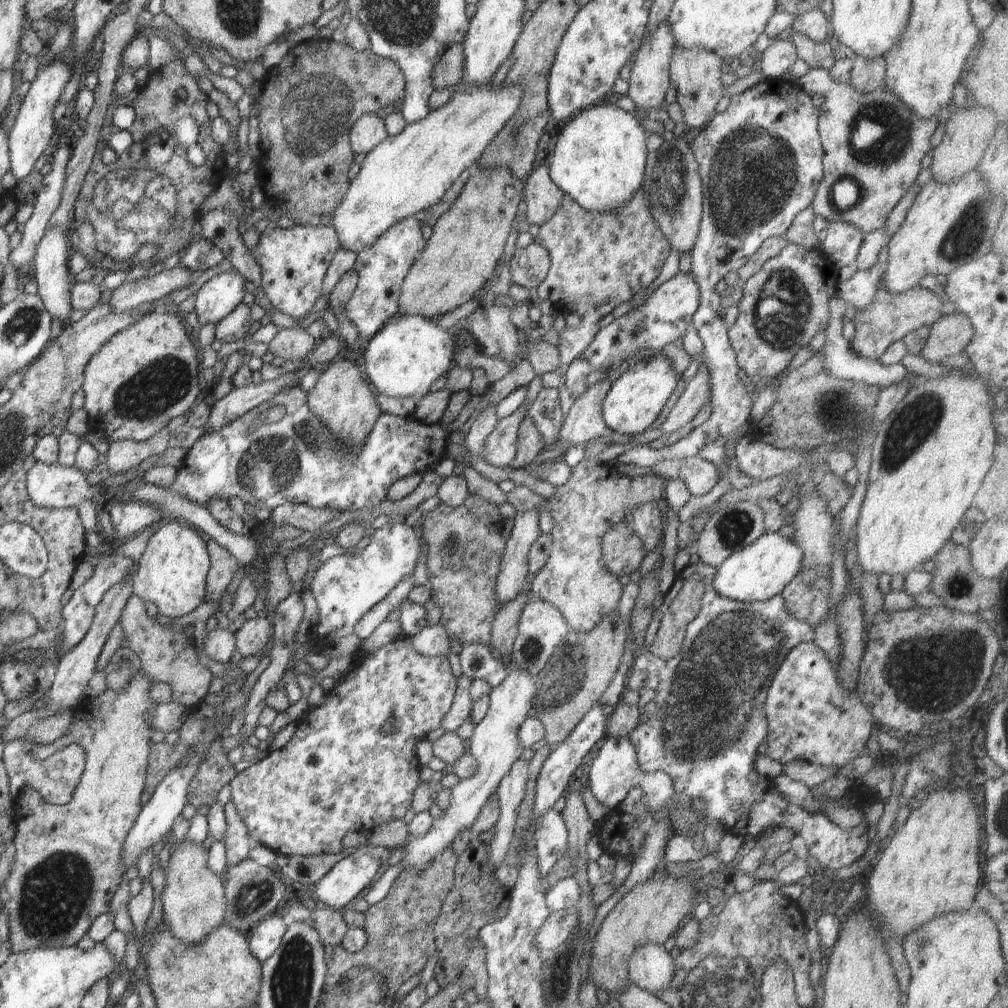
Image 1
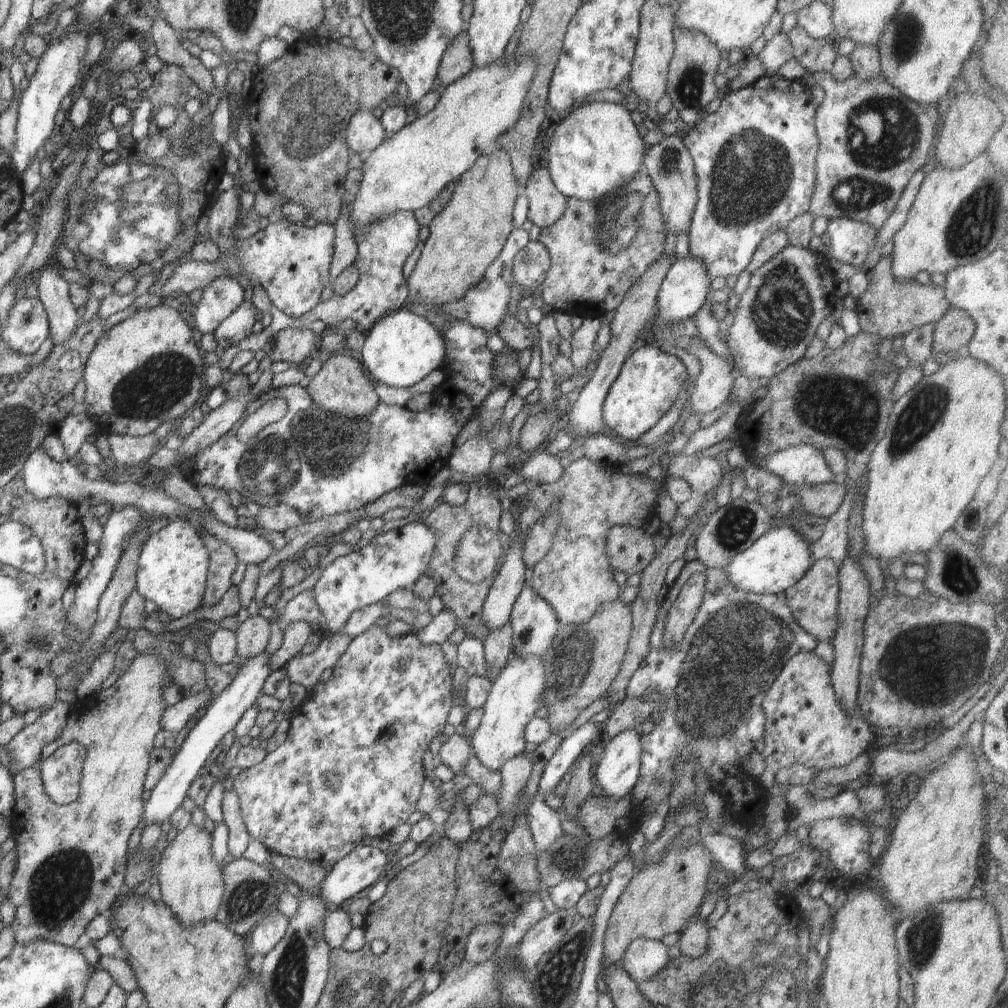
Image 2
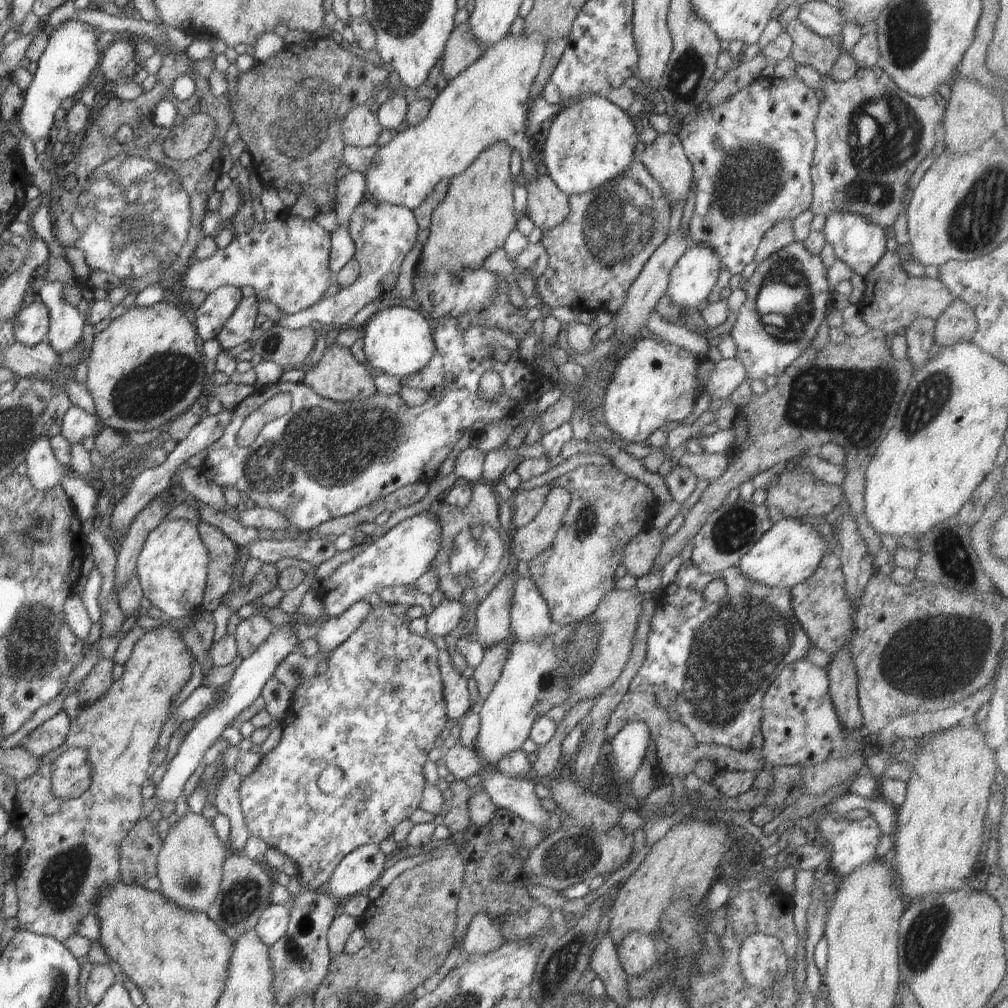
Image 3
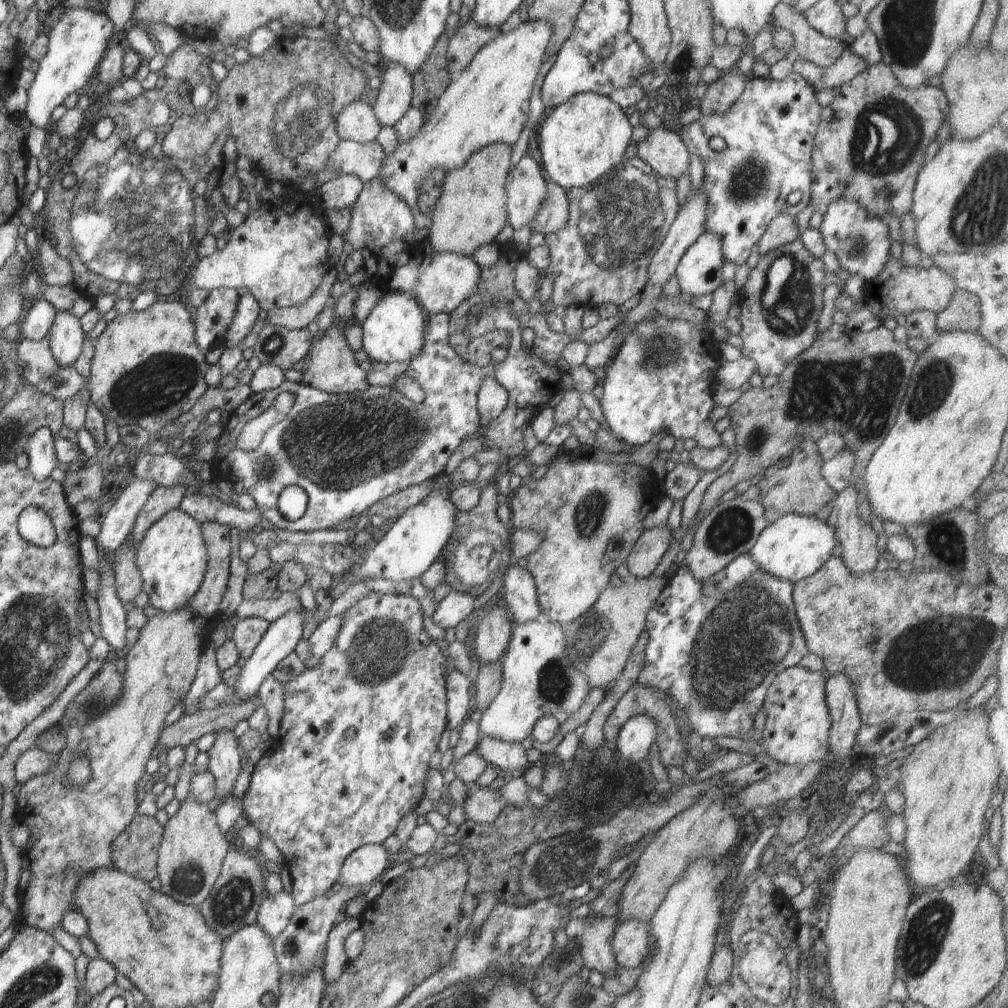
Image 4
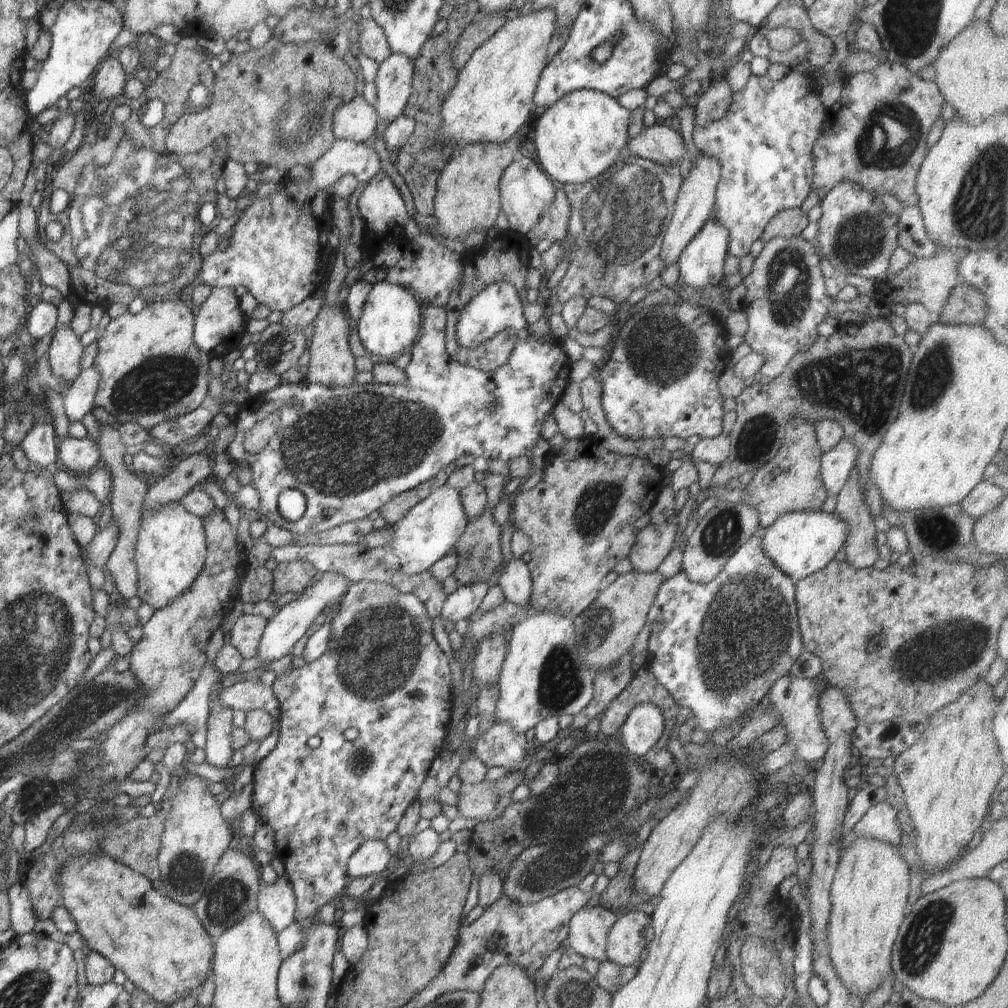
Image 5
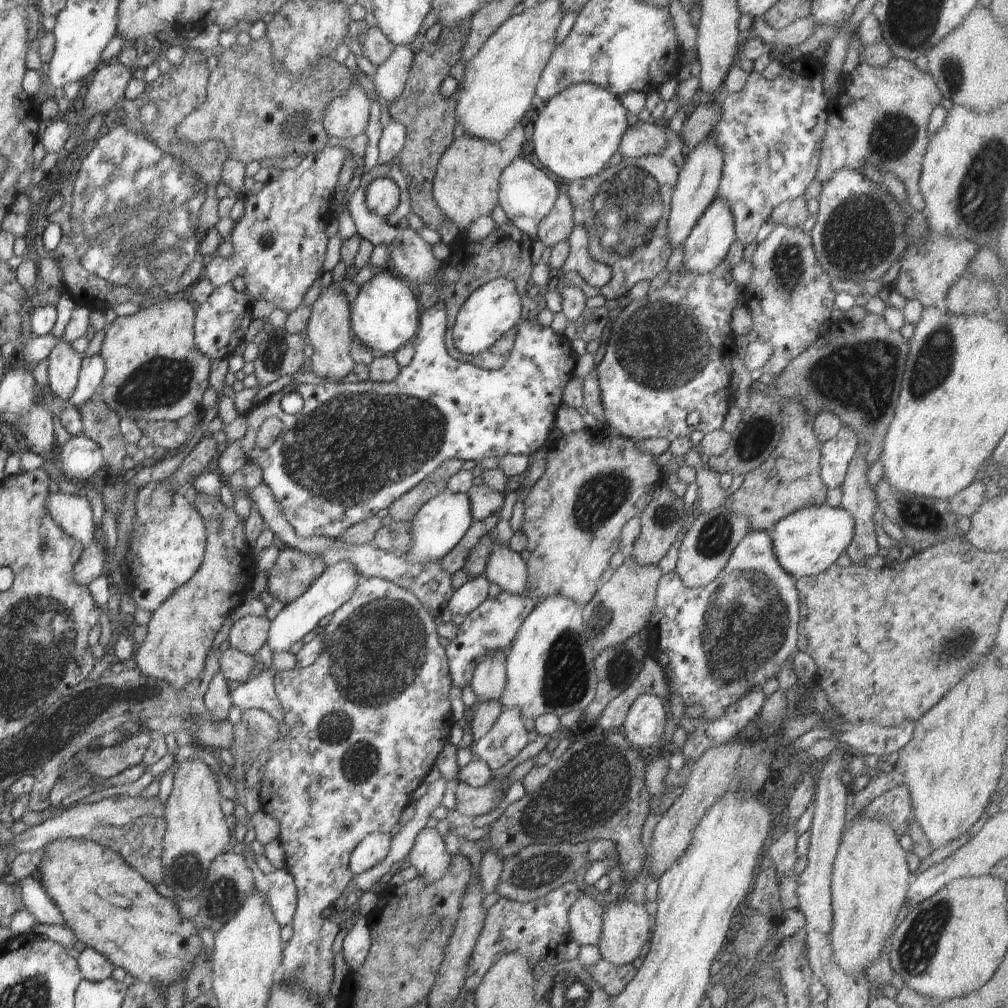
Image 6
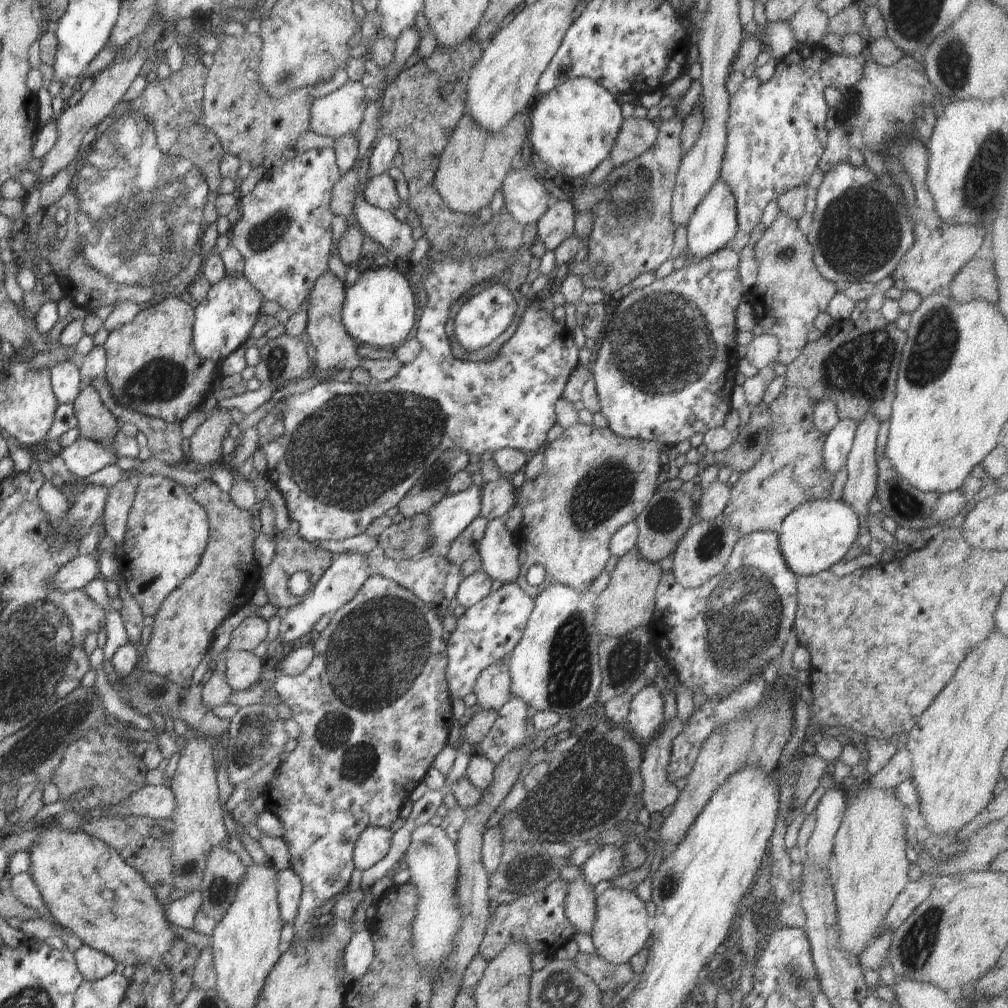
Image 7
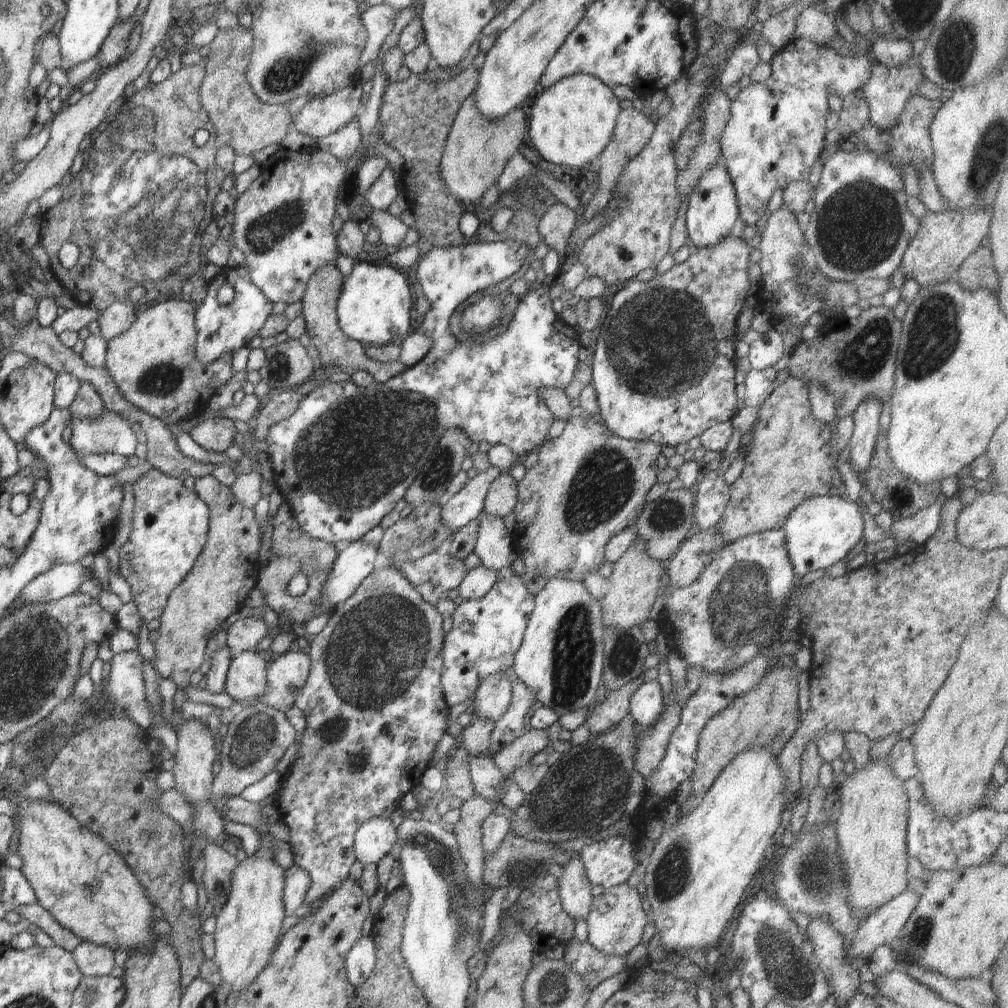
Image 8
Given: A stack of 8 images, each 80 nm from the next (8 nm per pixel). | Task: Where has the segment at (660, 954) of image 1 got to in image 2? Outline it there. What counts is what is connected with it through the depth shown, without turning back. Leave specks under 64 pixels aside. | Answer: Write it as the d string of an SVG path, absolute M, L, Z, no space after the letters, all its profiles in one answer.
M636 938L624 952L622 970L637 984L650 982L671 961L670 950L662 941Z

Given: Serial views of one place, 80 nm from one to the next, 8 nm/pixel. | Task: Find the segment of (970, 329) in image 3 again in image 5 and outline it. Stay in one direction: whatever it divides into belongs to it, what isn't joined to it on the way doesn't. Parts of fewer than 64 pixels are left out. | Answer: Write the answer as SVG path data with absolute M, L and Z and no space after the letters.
M960 282L950 294L946 306L939 315L939 322L964 326L964 324L983 324L988 312L984 294L968 284Z

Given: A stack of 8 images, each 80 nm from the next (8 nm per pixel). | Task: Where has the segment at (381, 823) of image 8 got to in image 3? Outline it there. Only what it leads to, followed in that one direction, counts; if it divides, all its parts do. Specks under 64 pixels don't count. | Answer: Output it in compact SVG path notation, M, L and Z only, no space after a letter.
M378 845L356 848L336 866L324 890L339 901L347 901L371 889L381 878L386 856Z

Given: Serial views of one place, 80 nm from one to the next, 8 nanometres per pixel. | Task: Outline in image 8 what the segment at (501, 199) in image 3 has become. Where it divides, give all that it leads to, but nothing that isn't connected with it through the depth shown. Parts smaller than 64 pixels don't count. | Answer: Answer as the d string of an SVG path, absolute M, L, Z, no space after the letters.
M474 93L461 103L455 122L445 141L440 162L440 180L446 186L446 192L468 206L480 203L485 191L498 180L507 161L518 152L527 134L528 119L521 107L514 108L504 118L488 120L476 108Z

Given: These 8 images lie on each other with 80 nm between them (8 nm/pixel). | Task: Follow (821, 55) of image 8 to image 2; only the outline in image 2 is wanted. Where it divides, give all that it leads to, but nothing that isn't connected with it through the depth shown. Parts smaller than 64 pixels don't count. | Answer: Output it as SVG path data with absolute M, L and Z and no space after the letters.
M779 75L765 76L723 96L718 110L706 114L682 139L692 156L698 184L698 202L688 232L688 246L690 255L704 262L708 282L716 277L726 279L732 274L740 275L764 238L788 228L796 216L809 213L816 188L819 150L814 121L816 112L816 100L803 81L786 81Z

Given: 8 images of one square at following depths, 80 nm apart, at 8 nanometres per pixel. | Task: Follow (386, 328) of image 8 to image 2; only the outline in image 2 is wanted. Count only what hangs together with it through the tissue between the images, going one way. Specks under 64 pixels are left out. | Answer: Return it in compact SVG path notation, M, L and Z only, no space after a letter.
M408 306L382 316L365 335L366 342L361 352L364 366L368 368L374 381L384 386L406 390L418 384L432 371L443 368L446 348L442 330L422 316L413 314Z

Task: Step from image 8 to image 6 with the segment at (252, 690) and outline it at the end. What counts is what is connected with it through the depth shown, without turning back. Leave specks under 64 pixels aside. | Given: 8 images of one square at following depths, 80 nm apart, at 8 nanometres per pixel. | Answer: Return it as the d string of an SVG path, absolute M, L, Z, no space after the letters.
M231 647L221 654L219 666L225 680L231 686L245 682L261 668L259 663L255 665L251 656Z

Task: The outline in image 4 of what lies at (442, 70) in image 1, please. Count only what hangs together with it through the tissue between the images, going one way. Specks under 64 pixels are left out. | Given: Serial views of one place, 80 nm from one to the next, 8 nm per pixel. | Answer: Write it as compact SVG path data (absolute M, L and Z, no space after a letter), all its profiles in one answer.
M472 19L456 28L450 34L448 46L446 46L447 69L452 77L458 77L472 62L472 58L501 32L501 28L476 26Z

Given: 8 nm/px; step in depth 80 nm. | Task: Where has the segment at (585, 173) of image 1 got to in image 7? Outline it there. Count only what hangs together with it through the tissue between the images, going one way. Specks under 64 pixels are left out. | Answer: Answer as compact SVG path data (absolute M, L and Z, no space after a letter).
M576 78L556 86L552 92L538 97L534 102L530 116L530 140L534 152L551 170L562 174L566 180L591 174L597 166L610 156L610 150L616 144L618 132L622 128L624 117L616 96L605 90L600 84L588 78Z

